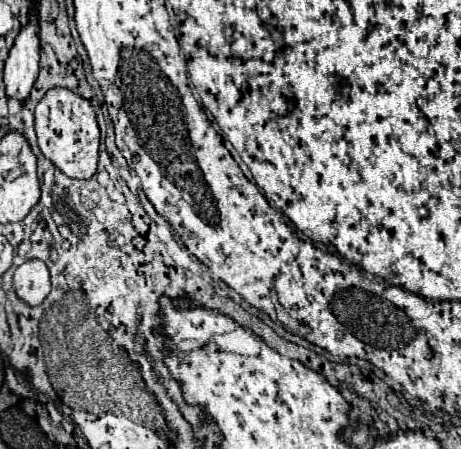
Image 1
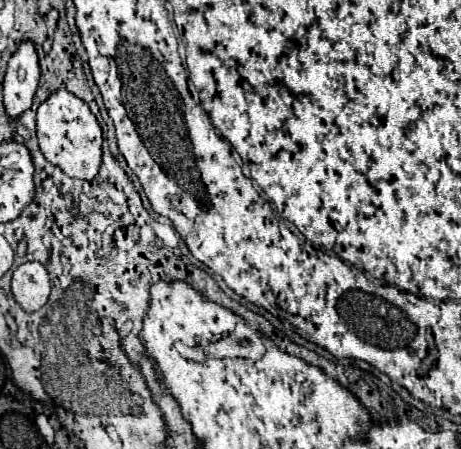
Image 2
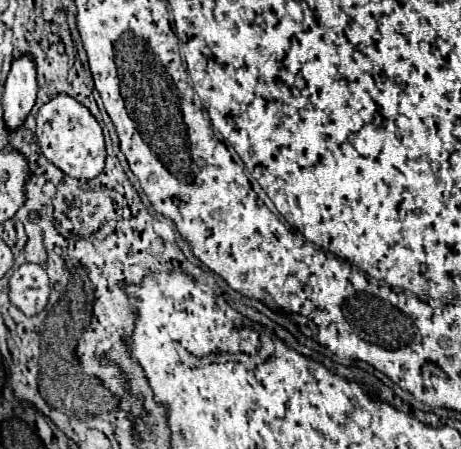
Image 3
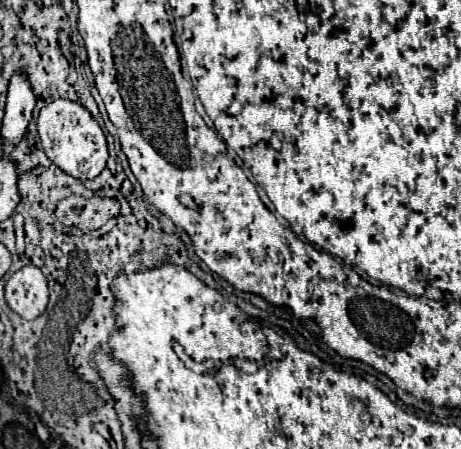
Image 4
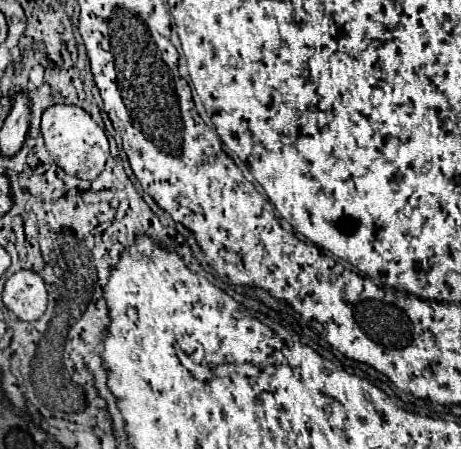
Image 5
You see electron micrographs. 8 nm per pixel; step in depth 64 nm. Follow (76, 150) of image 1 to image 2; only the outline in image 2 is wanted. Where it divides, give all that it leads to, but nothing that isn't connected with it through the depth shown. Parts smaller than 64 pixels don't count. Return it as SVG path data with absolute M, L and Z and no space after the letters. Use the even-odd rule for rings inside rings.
M56 90L38 106L38 144L42 154L70 178L92 180L102 164L102 128L88 104L68 90Z

